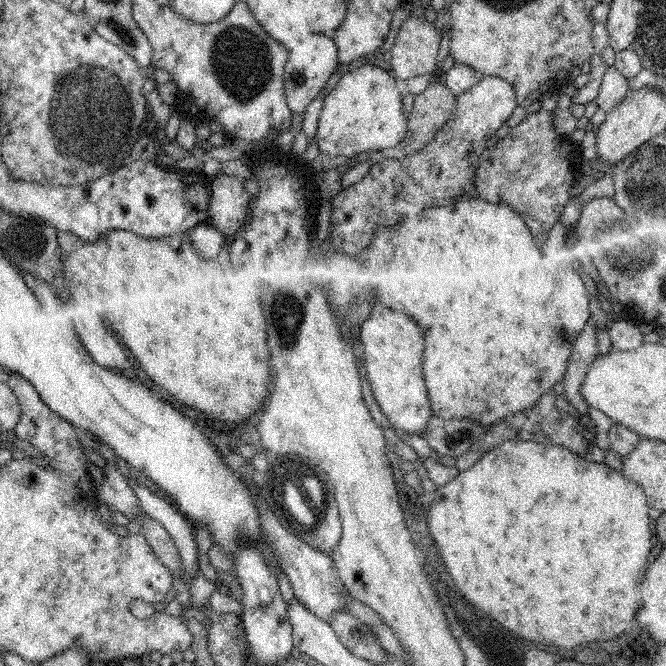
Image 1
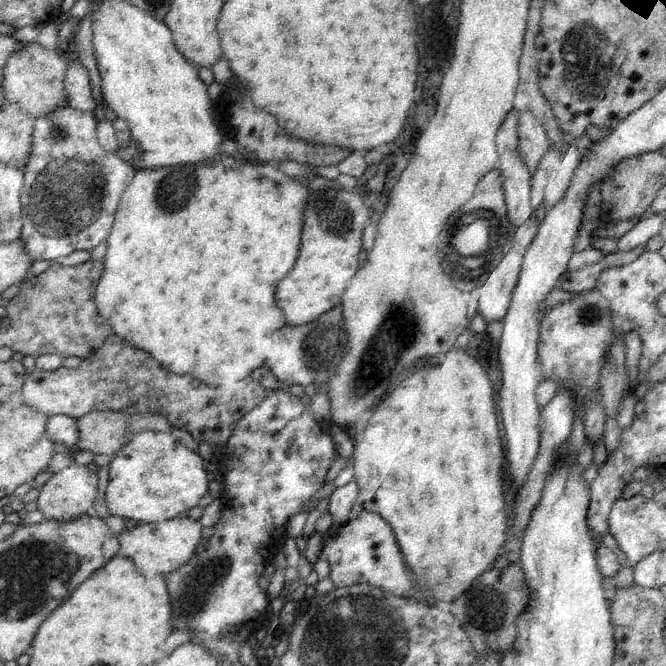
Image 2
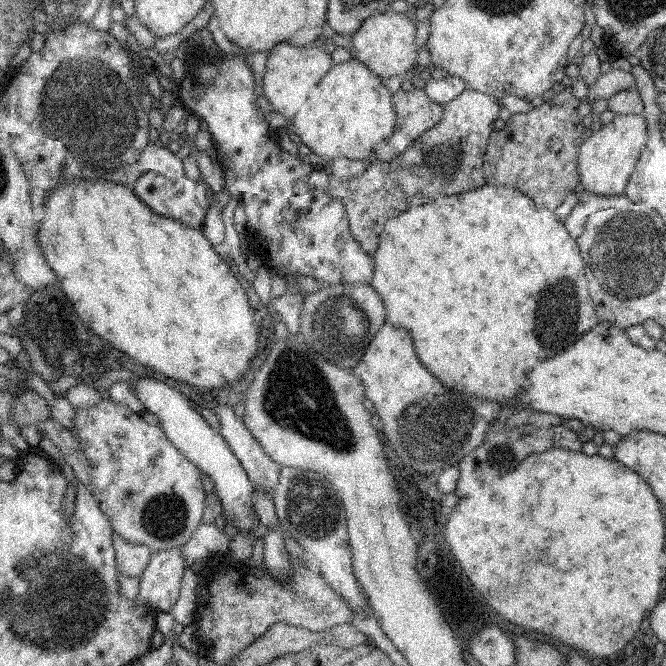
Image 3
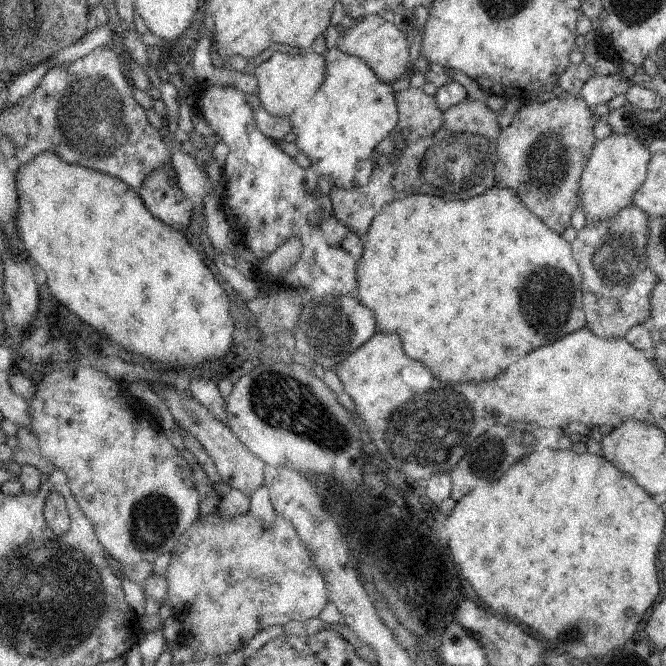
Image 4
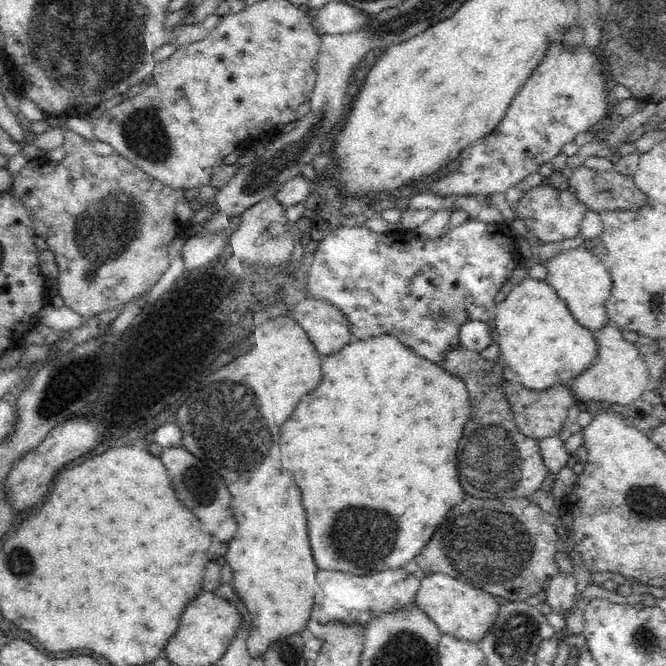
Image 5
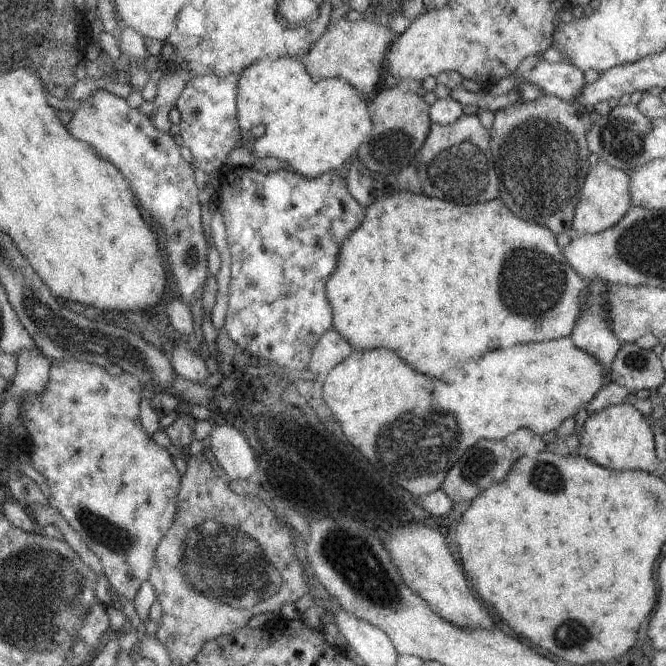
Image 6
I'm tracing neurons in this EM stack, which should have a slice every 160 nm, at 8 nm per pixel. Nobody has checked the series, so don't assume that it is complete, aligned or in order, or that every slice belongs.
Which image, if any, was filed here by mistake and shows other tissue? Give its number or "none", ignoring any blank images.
none

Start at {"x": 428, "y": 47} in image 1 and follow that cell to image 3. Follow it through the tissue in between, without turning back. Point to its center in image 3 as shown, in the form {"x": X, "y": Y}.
{"x": 386, "y": 44}

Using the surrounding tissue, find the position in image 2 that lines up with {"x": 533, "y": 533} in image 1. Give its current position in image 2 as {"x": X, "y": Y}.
{"x": 331, "y": 63}

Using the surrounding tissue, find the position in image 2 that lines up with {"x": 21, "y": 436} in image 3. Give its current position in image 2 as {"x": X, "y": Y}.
{"x": 639, "y": 477}

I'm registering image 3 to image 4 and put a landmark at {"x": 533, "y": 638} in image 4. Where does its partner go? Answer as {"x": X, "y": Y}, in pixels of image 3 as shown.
{"x": 542, "y": 639}

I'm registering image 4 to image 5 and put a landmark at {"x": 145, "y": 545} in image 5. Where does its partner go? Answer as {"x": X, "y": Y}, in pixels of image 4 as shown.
{"x": 548, "y": 511}

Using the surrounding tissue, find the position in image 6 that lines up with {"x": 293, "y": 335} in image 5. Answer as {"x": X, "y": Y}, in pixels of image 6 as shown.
{"x": 345, "y": 370}

